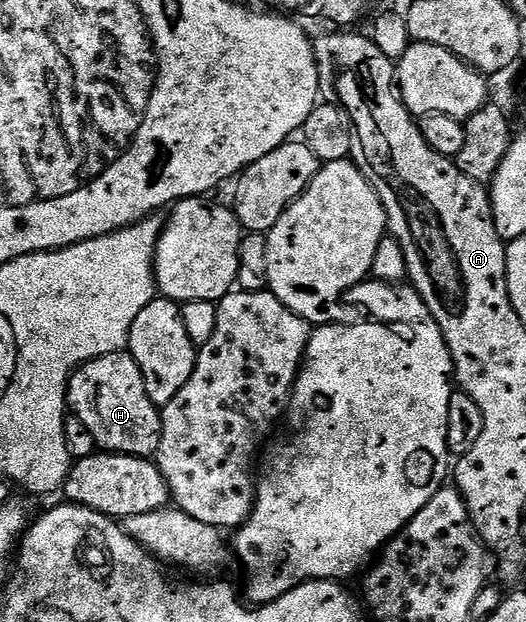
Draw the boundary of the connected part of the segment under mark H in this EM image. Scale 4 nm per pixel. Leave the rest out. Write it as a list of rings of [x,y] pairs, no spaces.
[[[115,352],[94,358],[78,368],[68,383],[71,415],[82,418],[86,430],[94,434],[97,449],[117,456],[155,457],[162,430],[161,409],[150,402],[146,382],[131,352]]]

